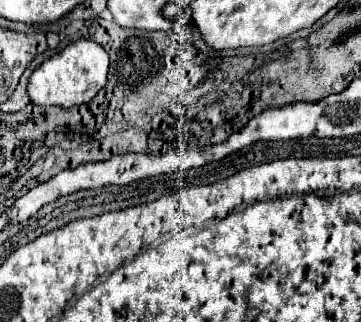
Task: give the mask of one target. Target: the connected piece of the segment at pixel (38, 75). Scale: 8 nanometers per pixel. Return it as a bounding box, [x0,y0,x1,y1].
[27,39,109,107]

